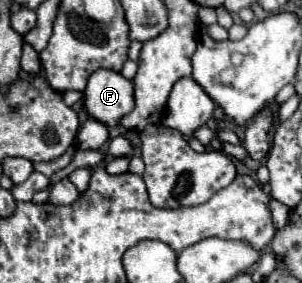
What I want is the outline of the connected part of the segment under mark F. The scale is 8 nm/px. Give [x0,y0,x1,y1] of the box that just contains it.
[85,69,133,127]

